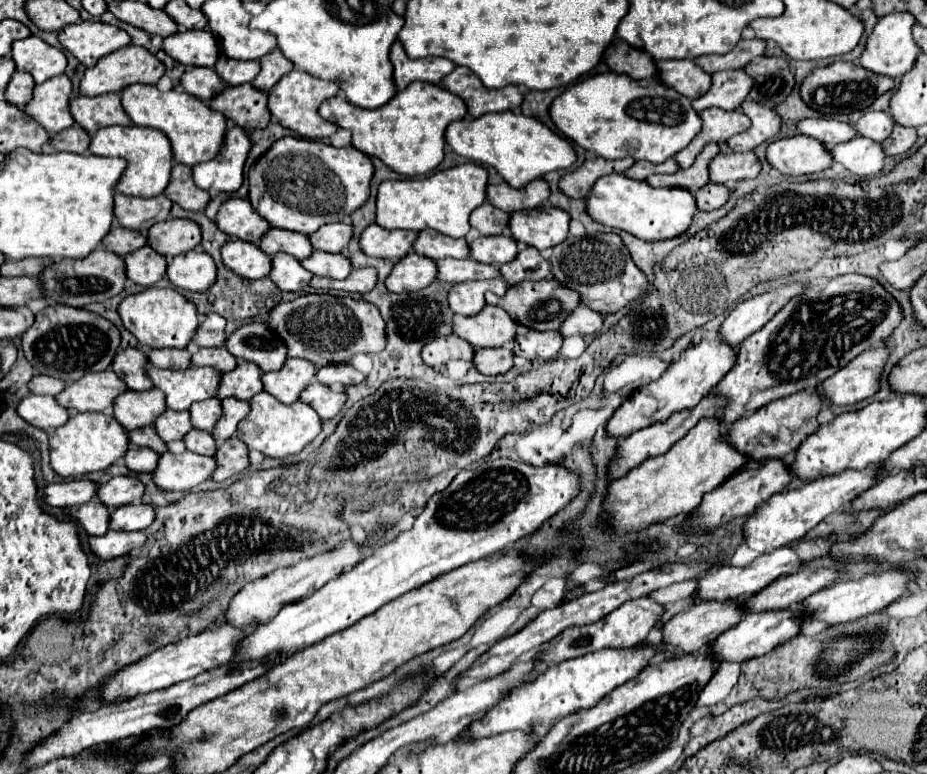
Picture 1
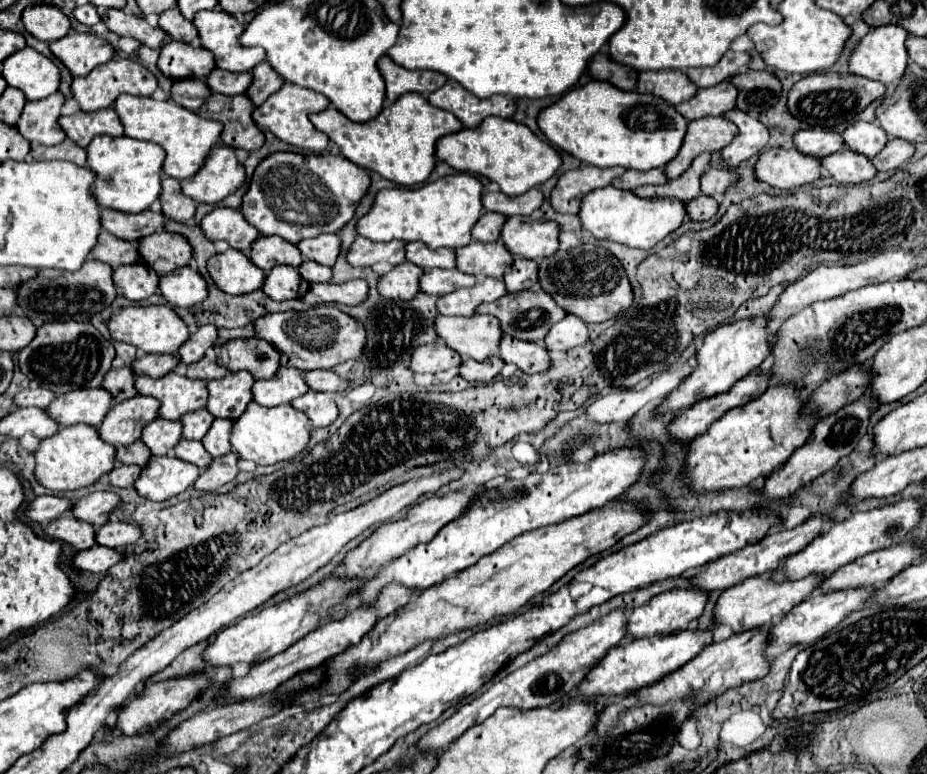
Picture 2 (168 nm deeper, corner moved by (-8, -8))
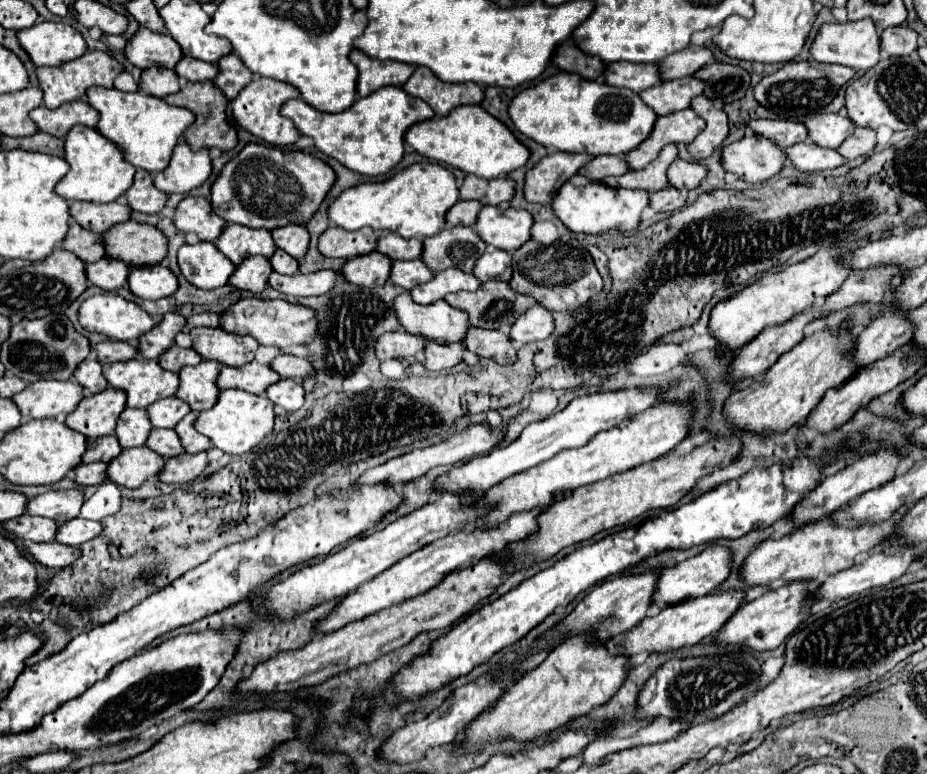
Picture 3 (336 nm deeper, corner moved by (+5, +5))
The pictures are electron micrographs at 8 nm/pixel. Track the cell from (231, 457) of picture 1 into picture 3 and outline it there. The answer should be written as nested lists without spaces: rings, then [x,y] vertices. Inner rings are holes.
[[[183,452],[183,456],[175,456],[169,458],[163,472],[159,472],[161,482],[167,484],[189,484],[193,482],[203,470],[207,468],[207,452],[199,452],[199,454],[187,454]]]

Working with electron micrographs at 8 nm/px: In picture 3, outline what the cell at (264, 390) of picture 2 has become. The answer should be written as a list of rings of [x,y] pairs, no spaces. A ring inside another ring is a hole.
[[[253,360],[241,368],[223,366],[217,378],[217,386],[221,390],[239,388],[251,394],[265,394],[265,390],[279,380],[281,376],[269,364],[259,364],[257,360]]]

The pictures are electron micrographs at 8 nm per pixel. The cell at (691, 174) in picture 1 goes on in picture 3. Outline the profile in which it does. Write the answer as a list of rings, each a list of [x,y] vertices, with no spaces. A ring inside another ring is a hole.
[[[669,144],[667,148],[663,148],[659,158],[653,160],[647,168],[629,170],[623,176],[609,176],[603,180],[603,184],[613,186],[613,188],[643,188],[647,192],[663,190],[663,188],[667,188],[667,168],[677,158],[679,158],[677,146]]]

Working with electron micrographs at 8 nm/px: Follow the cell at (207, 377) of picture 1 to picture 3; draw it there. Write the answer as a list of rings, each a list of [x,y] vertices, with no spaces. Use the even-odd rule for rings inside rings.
[[[133,358],[127,362],[111,364],[105,368],[105,378],[111,386],[127,392],[129,408],[147,408],[155,400],[175,396],[179,388],[179,376],[159,368],[157,360]]]

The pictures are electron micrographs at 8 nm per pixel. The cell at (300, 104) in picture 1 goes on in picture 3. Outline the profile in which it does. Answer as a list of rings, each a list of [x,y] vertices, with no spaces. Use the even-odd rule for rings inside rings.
[[[255,76],[253,82],[247,84],[235,100],[231,100],[229,112],[231,112],[233,122],[237,126],[249,130],[251,134],[261,138],[265,144],[287,148],[287,146],[293,146],[301,136],[299,130],[295,128],[295,124],[291,124],[291,120],[287,120],[285,116],[279,116],[279,108],[291,98],[299,98],[299,90],[291,88],[291,84],[283,84],[281,80],[267,80],[263,76]]]

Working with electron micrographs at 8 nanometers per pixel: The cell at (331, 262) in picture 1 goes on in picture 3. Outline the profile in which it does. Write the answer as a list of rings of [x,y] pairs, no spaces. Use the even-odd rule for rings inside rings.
[[[277,250],[275,256],[271,256],[269,260],[271,260],[273,270],[279,274],[297,274],[299,272],[299,268],[297,268],[299,260],[295,260],[293,256],[287,256],[287,252],[283,252],[283,250]]]

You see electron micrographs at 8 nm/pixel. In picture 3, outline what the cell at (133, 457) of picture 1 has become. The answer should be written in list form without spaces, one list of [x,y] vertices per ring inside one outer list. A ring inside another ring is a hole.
[[[93,462],[93,464],[79,464],[75,468],[77,484],[87,486],[87,484],[101,484],[107,478],[107,462]]]

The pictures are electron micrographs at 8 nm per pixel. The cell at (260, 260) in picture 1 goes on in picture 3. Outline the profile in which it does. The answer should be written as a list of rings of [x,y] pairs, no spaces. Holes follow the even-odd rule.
[[[213,242],[183,244],[179,248],[179,266],[183,276],[203,290],[225,286],[235,272],[235,264],[231,264]]]

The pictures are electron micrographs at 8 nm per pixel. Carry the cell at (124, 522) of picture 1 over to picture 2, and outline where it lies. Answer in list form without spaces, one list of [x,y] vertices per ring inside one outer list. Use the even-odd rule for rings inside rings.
[[[106,523],[96,529],[96,545],[104,545],[110,549],[126,547],[136,541],[136,537],[140,537],[140,527],[136,523]]]

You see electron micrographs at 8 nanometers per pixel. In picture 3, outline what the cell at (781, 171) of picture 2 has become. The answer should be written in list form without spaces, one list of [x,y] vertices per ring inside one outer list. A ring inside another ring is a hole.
[[[745,136],[723,148],[723,168],[749,184],[773,178],[785,162],[785,150],[763,136]]]

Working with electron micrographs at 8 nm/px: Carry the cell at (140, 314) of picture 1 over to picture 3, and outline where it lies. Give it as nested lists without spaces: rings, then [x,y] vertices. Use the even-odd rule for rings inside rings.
[[[99,294],[87,298],[79,308],[79,322],[89,332],[105,334],[113,340],[135,344],[157,322],[135,302],[117,294]]]

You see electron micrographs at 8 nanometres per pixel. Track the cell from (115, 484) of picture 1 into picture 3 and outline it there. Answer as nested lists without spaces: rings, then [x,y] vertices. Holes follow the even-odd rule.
[[[77,488],[71,490],[51,490],[37,498],[31,498],[27,504],[27,514],[31,516],[45,516],[53,518],[55,522],[63,524],[79,516],[83,506],[83,492]]]

